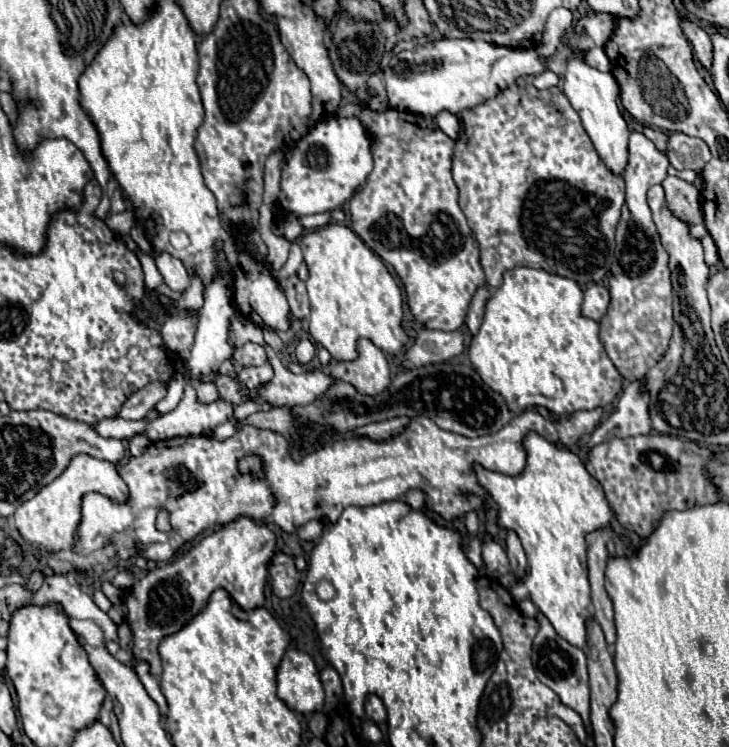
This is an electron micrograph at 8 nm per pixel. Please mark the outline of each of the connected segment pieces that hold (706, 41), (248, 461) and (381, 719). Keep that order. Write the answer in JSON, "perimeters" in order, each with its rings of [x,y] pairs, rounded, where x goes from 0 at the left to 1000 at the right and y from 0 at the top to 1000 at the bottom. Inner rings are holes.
{"perimeters":[[[[936,28],[933,36],[938,39],[944,55],[949,58],[952,71],[955,71],[955,79],[960,82],[960,87],[974,95],[977,92],[977,52],[968,47],[968,41],[963,41],[949,28]]],[[[335,612],[329,620],[326,620],[326,628],[332,633],[351,633],[354,639],[359,639],[359,620],[354,612]]],[[[505,930],[505,938],[502,938],[502,944],[499,944],[499,952],[502,952],[502,960],[505,960],[508,965],[513,965],[516,971],[529,968],[529,949],[527,949],[527,941],[521,938],[521,933]]]]}

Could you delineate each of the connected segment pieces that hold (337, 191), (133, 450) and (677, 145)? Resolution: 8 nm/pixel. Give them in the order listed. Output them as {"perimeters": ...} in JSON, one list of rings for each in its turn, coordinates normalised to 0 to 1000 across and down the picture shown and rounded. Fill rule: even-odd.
{"perimeters":[[[[453,157],[433,165],[403,199],[387,224],[384,274],[406,290],[447,285],[469,277],[497,250],[510,229],[510,183],[494,157]]],[[[189,582],[178,588],[178,608],[184,612],[192,612],[198,606],[200,598],[207,594],[200,582]]],[[[919,178],[914,210],[919,213],[919,221],[930,229],[963,229],[963,224],[974,216],[974,199],[960,183],[947,183],[941,178]]]]}

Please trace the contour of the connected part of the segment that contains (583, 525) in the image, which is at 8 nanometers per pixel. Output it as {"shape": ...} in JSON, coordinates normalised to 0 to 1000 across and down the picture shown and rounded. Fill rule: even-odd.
{"shape":[[[724,580],[719,585],[719,598],[724,606],[724,622],[716,636],[697,639],[678,631],[667,631],[661,625],[650,625],[658,649],[669,657],[672,668],[683,676],[683,697],[694,708],[705,708],[716,724],[716,732],[724,746],[724,762],[730,767],[730,775],[719,775],[711,786],[711,797],[705,797],[708,805],[727,802],[741,818],[749,823],[749,829],[757,834],[763,847],[776,855],[782,863],[801,869],[804,866],[804,834],[812,829],[812,810],[809,810],[809,780],[804,767],[804,738],[807,724],[804,716],[834,708],[840,697],[845,695],[845,687],[840,676],[834,673],[826,649],[804,631],[801,620],[793,609],[768,601],[757,593],[752,593],[738,580]]]}

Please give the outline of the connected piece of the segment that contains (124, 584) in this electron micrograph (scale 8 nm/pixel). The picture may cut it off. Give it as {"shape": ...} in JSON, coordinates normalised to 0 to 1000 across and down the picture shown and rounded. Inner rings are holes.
{"shape":[[[180,764],[163,766],[152,778],[163,788],[177,788],[185,779],[185,771]]]}

